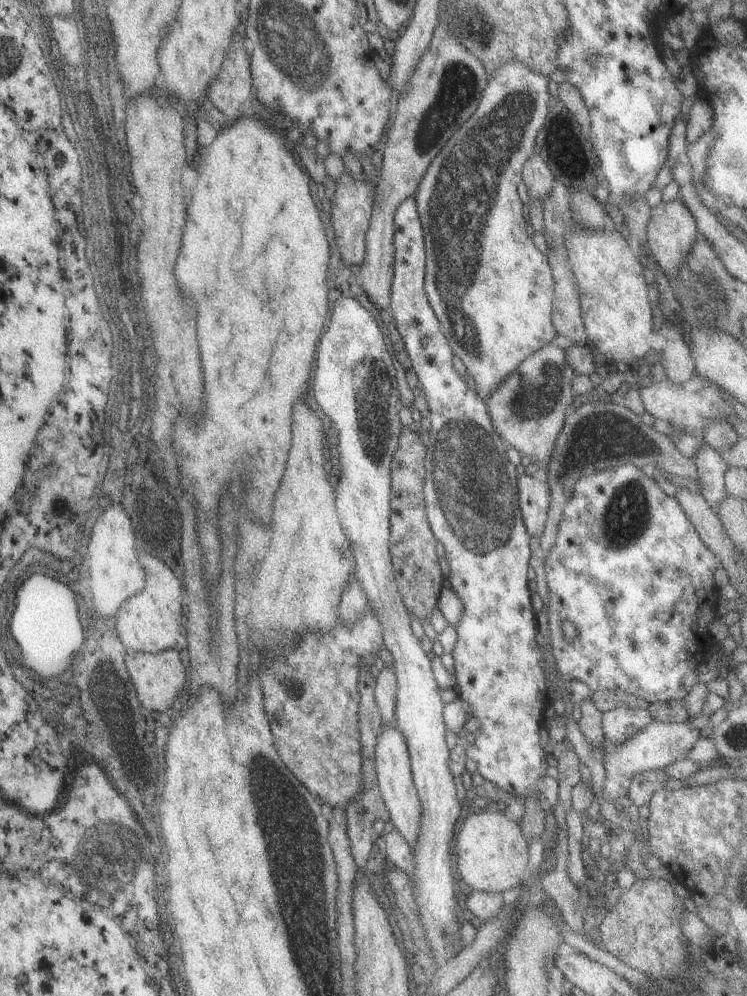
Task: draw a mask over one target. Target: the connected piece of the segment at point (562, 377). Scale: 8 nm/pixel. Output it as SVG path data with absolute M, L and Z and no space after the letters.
M553 338L541 349L531 353L527 360L519 364L503 382L499 383L486 397L486 411L490 416L491 424L495 432L504 440L507 448L515 448L521 456L527 456L531 463L545 464L549 455L553 455L554 440L557 433L565 425L564 413L573 400L575 394L572 392L572 378L576 375L566 363L564 355L565 342L558 338Z

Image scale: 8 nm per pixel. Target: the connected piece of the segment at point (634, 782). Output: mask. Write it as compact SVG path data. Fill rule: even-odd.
M649 769L634 774L628 782L626 797L637 807L641 808L648 804L654 792L663 789L663 783L668 775L663 769Z

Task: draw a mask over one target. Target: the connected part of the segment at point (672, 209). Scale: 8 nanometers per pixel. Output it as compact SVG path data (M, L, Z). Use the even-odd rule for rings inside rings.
M676 198L673 202L660 202L657 206L649 209L649 220L646 224L647 252L653 256L657 266L662 270L661 274L669 282L680 267L680 263L688 256L696 239L695 223L691 218L686 206Z

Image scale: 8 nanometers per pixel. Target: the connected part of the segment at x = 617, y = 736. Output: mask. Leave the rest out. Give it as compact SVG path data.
M615 707L605 711L600 718L604 744L620 745L651 721L651 715L646 708Z

